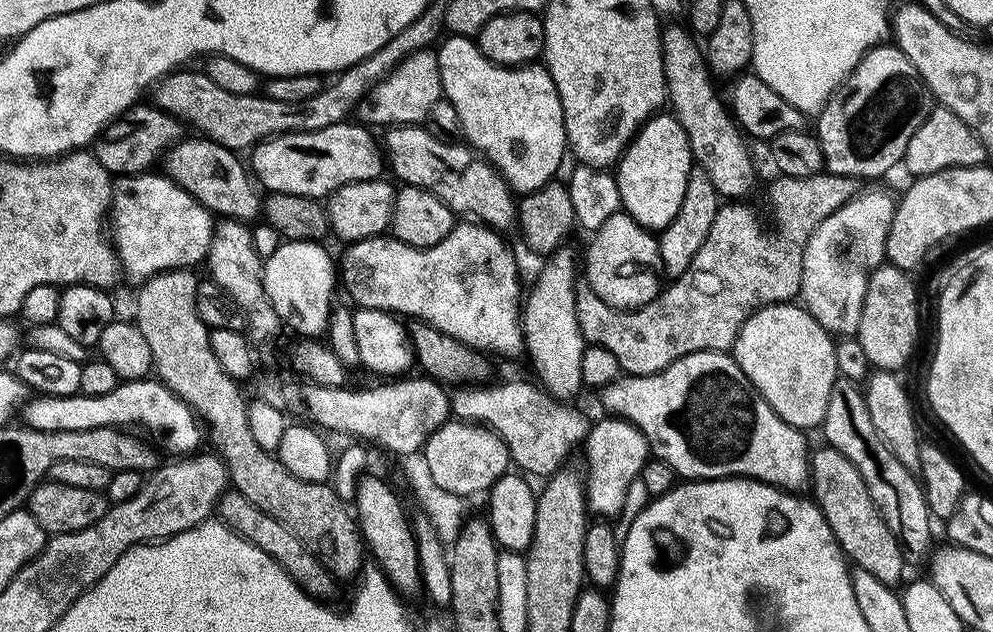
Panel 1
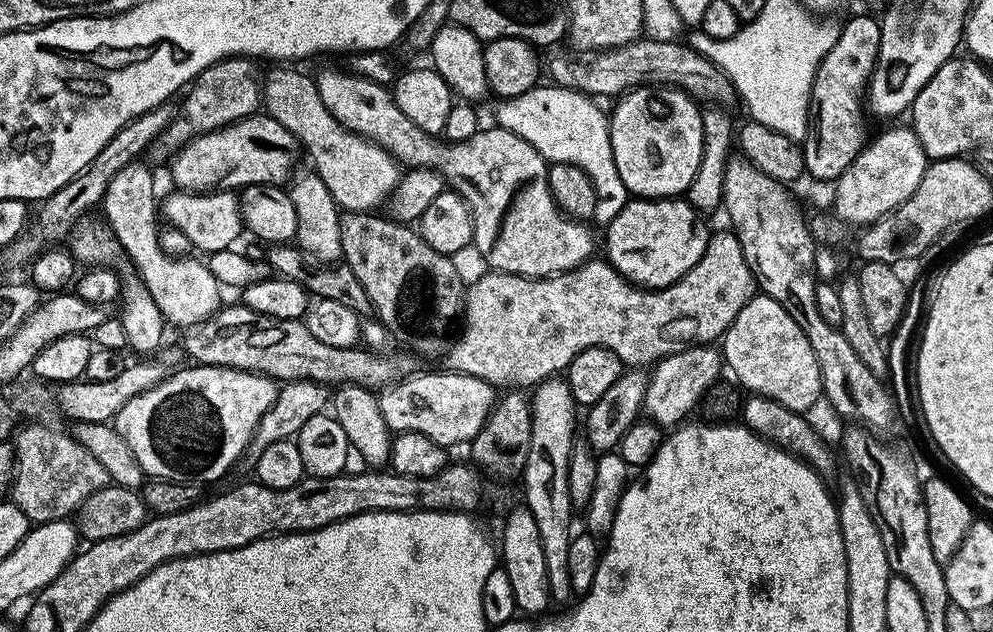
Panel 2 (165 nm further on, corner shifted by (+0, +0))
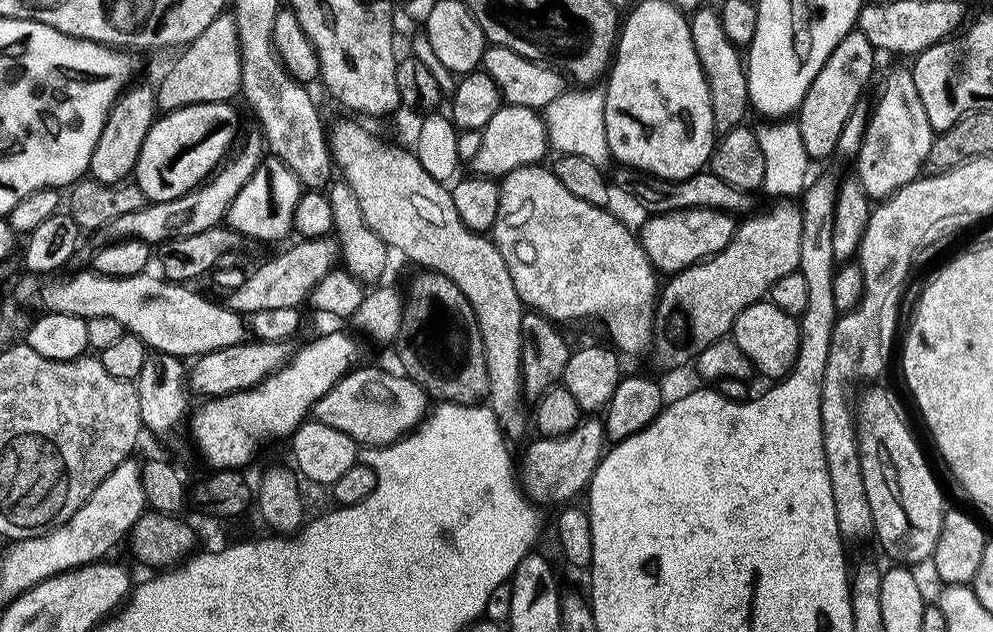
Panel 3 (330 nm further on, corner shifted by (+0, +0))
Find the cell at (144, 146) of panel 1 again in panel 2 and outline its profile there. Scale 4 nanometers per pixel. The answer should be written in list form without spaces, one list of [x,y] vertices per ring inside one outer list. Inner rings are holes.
[[[233,58],[221,60],[219,64],[206,69],[187,93],[189,96],[184,104],[184,121],[172,124],[166,140],[176,150],[180,150],[197,136],[219,132],[222,128],[229,128],[231,124],[238,124],[241,120],[257,115],[262,108],[262,84],[258,76],[256,80],[256,68],[252,64],[255,63],[248,58]]]

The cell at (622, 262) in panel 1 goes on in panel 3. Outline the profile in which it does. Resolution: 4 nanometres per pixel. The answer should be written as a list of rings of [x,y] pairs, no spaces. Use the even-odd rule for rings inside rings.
[[[690,210],[689,212],[665,212],[651,217],[652,221],[642,232],[642,243],[646,254],[652,259],[657,273],[675,274],[693,268],[701,260],[716,256],[736,236],[737,221],[729,213],[710,210]]]

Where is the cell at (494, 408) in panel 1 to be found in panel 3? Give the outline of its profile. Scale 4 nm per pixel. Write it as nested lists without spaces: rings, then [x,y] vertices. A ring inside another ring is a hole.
[[[378,368],[355,369],[315,405],[313,417],[317,423],[346,434],[357,445],[366,445],[366,448],[399,443],[419,429],[430,410],[430,397],[424,388],[407,376],[400,376]]]

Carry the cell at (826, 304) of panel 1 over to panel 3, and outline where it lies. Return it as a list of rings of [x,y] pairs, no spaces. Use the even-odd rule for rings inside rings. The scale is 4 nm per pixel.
[[[896,72],[884,84],[876,112],[871,113],[864,145],[858,157],[858,181],[873,201],[884,202],[903,193],[909,184],[921,179],[923,168],[930,158],[932,143],[937,133],[932,130],[932,119],[922,106],[917,77],[908,72]]]

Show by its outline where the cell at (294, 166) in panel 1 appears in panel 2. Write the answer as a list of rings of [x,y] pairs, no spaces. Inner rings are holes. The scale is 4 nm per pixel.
[[[257,114],[219,132],[197,136],[177,156],[180,157],[172,164],[172,180],[180,187],[177,189],[212,194],[217,190],[236,190],[232,188],[287,185],[288,175],[302,157],[302,145],[277,120]]]

